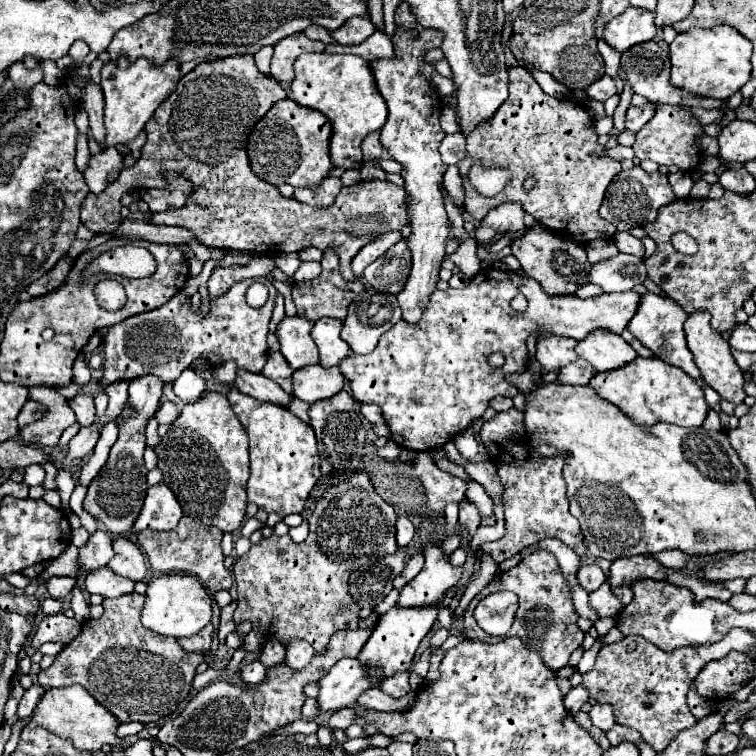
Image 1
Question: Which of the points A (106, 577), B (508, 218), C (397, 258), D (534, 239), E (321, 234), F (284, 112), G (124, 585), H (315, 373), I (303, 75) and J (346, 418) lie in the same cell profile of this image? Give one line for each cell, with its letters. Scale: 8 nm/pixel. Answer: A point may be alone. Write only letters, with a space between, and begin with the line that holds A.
A G
B
C
D
E
F
H
I
J

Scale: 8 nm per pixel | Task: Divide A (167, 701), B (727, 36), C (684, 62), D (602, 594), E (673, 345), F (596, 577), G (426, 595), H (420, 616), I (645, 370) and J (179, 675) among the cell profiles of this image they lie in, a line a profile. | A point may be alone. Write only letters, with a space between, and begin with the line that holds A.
A J
B C
D
E
F
G
H
I

